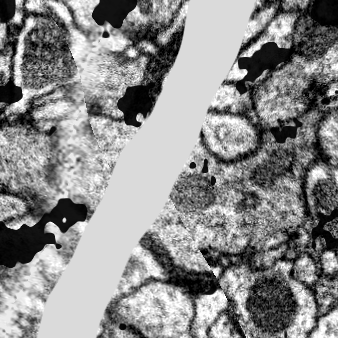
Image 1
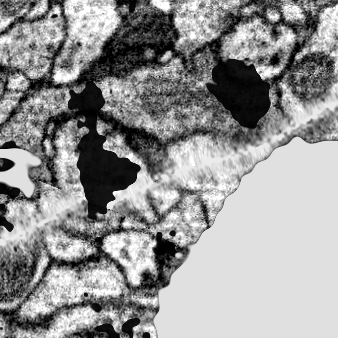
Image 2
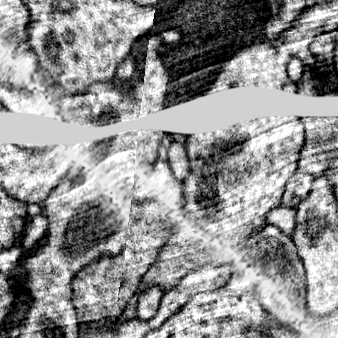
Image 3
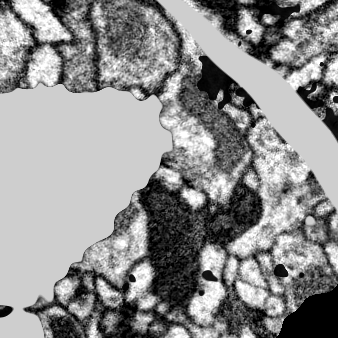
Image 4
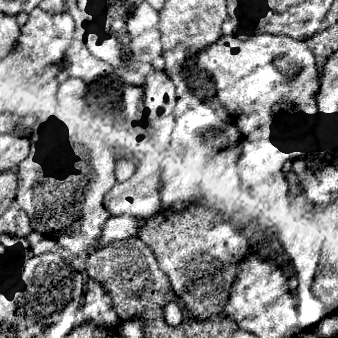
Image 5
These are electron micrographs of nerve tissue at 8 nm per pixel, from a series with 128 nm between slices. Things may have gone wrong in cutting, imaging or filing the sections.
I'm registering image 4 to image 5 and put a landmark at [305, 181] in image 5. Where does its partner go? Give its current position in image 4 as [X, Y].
[288, 42]

